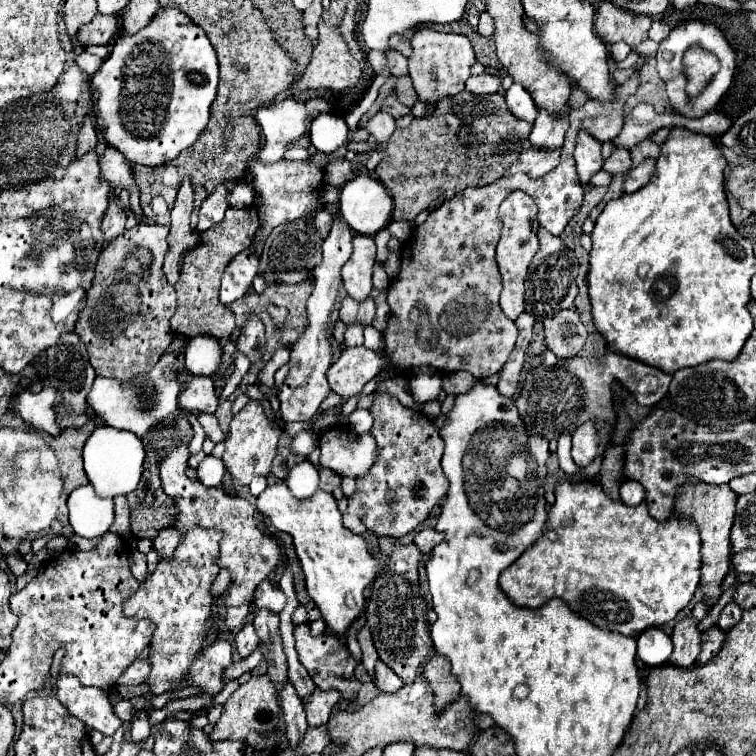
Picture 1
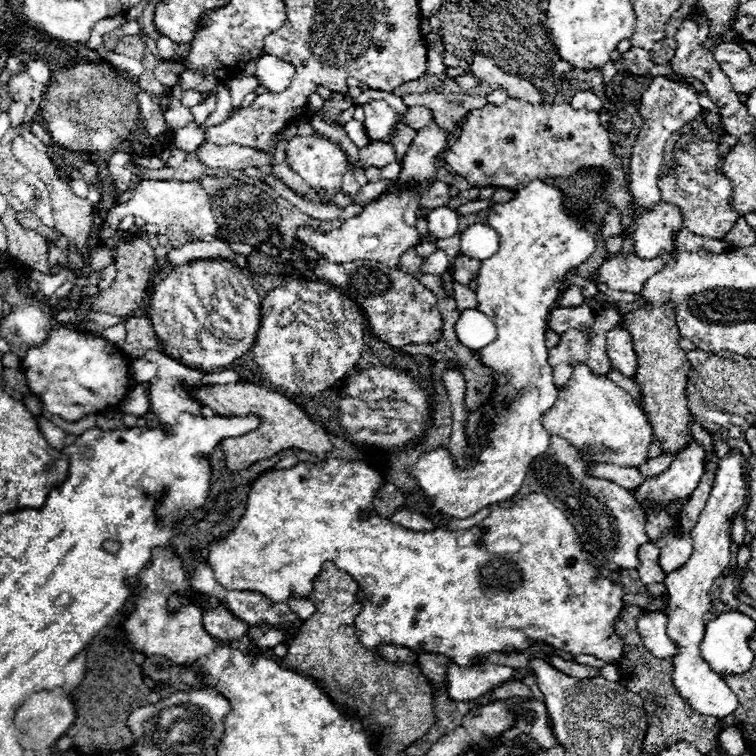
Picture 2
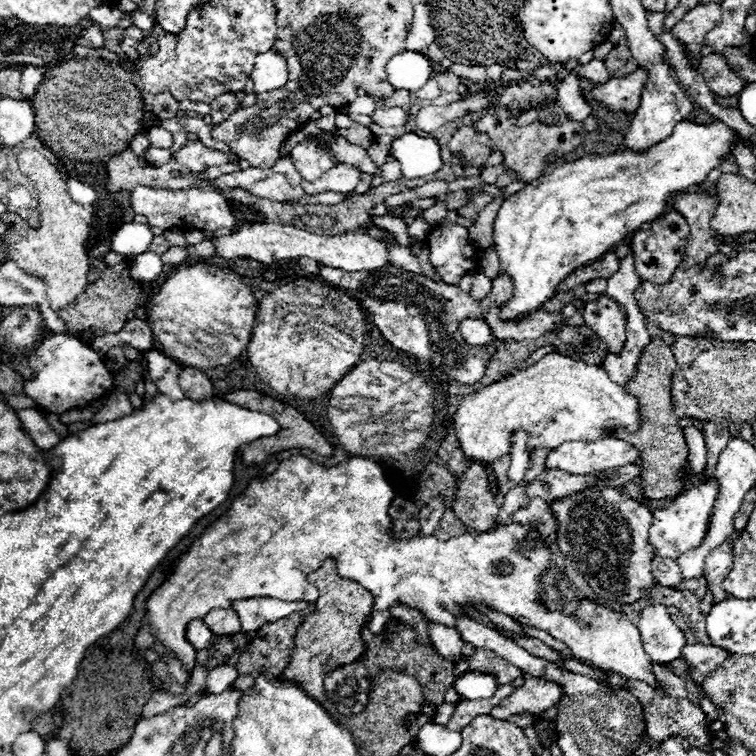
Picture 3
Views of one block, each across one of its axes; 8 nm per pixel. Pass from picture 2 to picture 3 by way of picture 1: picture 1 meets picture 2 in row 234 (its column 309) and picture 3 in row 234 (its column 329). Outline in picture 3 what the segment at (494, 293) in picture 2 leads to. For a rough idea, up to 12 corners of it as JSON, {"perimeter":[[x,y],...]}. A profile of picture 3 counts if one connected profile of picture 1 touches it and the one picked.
{"perimeter":[[682,122],[510,196],[494,250],[538,312],[562,280],[706,180],[736,138]]}

